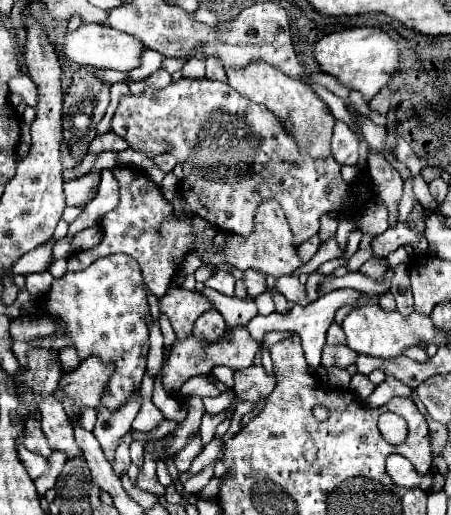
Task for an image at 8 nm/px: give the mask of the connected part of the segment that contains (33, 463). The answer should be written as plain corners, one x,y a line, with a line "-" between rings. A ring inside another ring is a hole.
19,439
19,443
17,443
17,451
19,451
21,463
25,465
25,469
27,469
27,473
33,481
39,478
39,475
41,475
43,471
47,471
47,461
45,461
43,457
39,457
39,455
27,451
25,445
21,443
21,439

